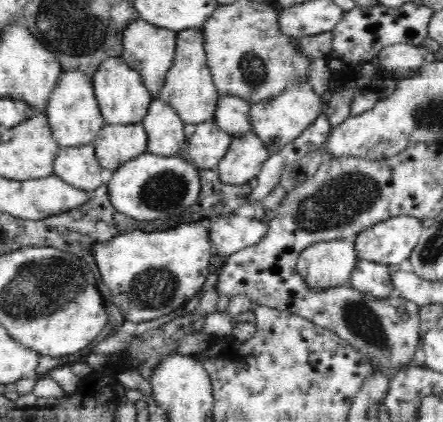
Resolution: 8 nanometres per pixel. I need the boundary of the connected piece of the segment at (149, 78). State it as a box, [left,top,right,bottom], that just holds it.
[122,17,177,98]

